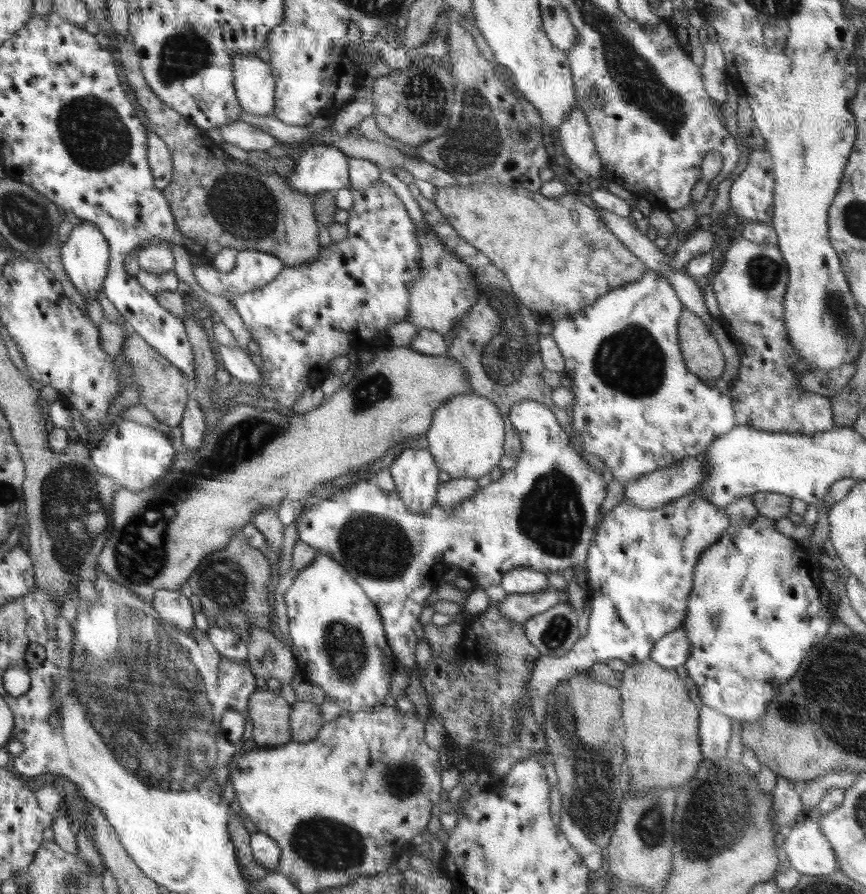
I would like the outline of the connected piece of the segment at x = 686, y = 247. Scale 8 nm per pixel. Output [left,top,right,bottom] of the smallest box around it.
[667,227,715,272]

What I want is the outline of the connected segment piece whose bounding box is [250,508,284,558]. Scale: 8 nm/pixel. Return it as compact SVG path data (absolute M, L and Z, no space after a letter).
M277 508L258 510L250 524L258 528L266 537L266 545L263 549L266 555L277 558L282 551L282 543L284 542L283 525L278 519Z

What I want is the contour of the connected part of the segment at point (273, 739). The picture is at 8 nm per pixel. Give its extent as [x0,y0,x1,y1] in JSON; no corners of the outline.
[248,688,291,749]

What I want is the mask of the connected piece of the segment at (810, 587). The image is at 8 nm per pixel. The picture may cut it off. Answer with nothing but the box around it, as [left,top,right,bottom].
[681,515,837,724]

